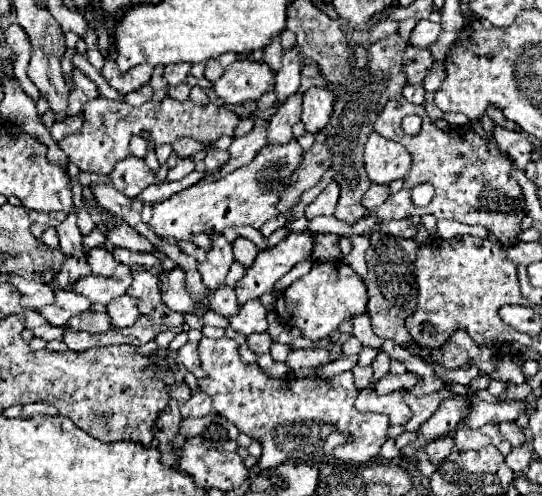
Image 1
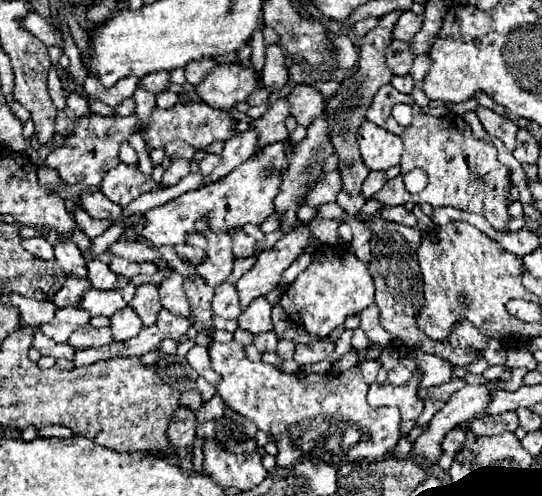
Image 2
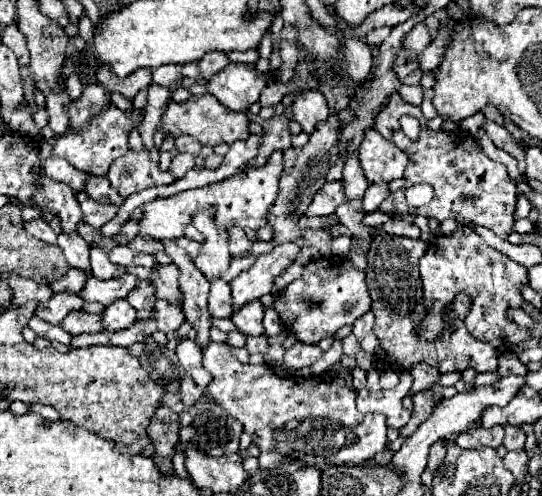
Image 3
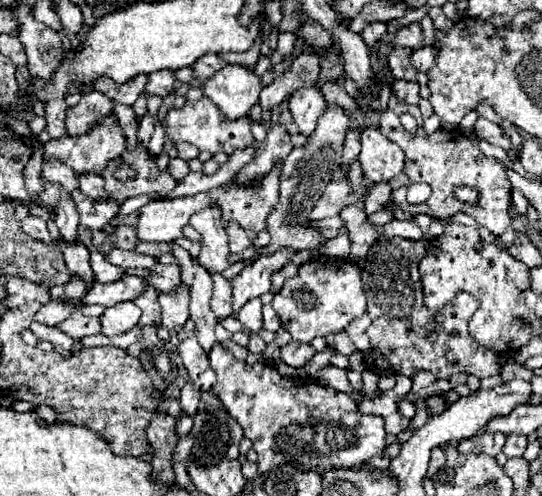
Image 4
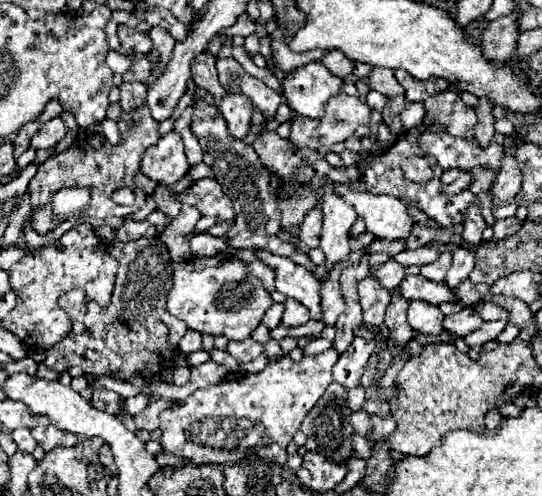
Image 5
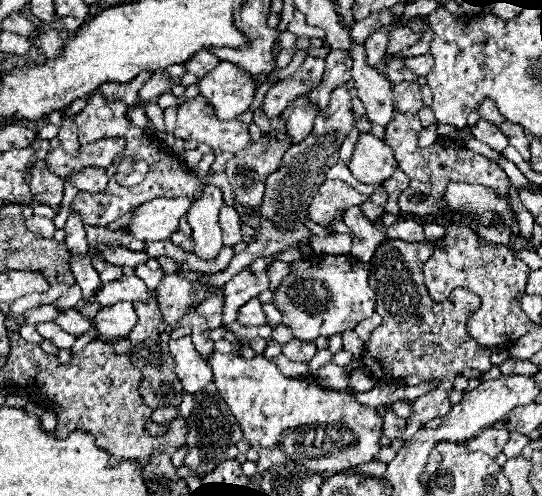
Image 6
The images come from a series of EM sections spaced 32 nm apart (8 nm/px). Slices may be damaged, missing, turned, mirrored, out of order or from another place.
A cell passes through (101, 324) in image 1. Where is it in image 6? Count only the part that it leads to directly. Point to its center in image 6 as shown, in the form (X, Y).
(72, 321)

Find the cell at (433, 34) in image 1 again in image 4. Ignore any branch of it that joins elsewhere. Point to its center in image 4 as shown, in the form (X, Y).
(412, 37)

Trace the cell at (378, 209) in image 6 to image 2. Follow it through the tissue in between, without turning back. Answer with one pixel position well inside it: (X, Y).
(374, 181)

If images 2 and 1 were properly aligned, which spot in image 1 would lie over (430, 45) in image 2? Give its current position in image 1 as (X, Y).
(443, 57)

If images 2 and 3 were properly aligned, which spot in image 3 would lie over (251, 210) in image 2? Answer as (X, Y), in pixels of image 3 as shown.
(250, 213)

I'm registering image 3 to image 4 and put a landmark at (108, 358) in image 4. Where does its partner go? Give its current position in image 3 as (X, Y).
(106, 357)

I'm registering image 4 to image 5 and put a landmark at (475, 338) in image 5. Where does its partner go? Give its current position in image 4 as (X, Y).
(63, 341)

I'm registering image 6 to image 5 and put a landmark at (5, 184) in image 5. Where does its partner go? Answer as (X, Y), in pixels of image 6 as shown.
(536, 183)

